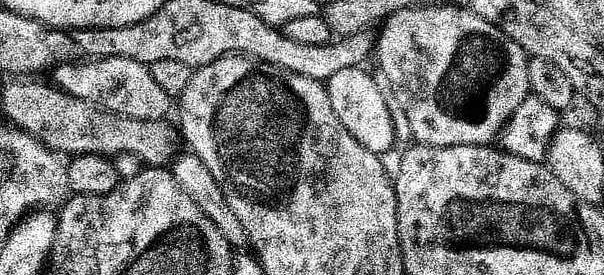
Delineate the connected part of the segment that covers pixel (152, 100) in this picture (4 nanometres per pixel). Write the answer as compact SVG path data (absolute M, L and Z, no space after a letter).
M130 58L86 60L78 64L62 64L55 69L55 87L74 98L96 104L106 111L117 112L126 118L163 120L174 108L174 96L158 86L151 67Z

